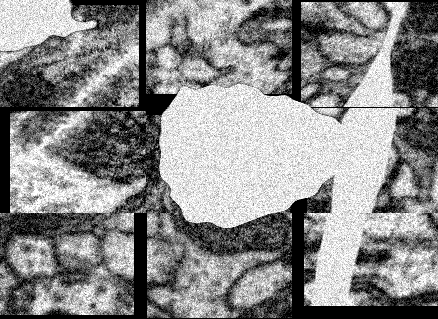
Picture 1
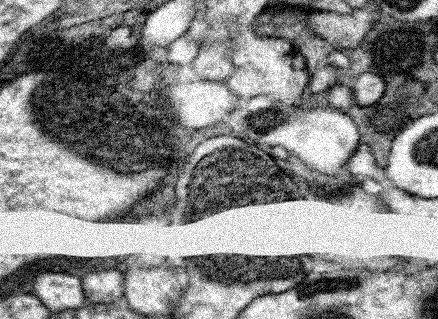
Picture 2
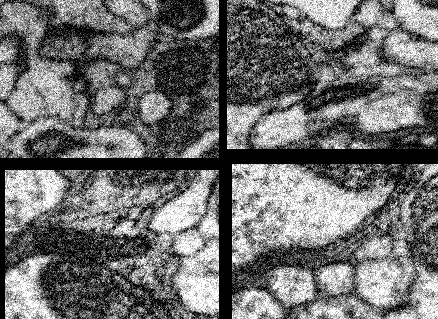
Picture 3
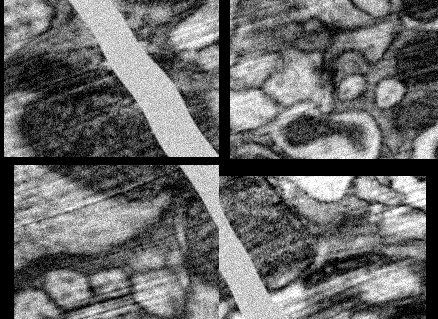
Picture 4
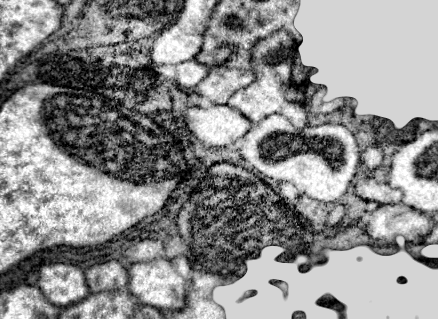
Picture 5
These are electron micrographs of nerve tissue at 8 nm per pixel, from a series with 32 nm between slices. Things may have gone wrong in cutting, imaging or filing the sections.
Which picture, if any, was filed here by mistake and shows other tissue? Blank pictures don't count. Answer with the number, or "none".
none

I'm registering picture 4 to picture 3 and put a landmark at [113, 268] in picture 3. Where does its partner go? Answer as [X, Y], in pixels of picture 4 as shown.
[97, 108]

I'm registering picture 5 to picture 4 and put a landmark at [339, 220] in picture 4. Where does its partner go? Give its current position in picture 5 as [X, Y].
[335, 219]

